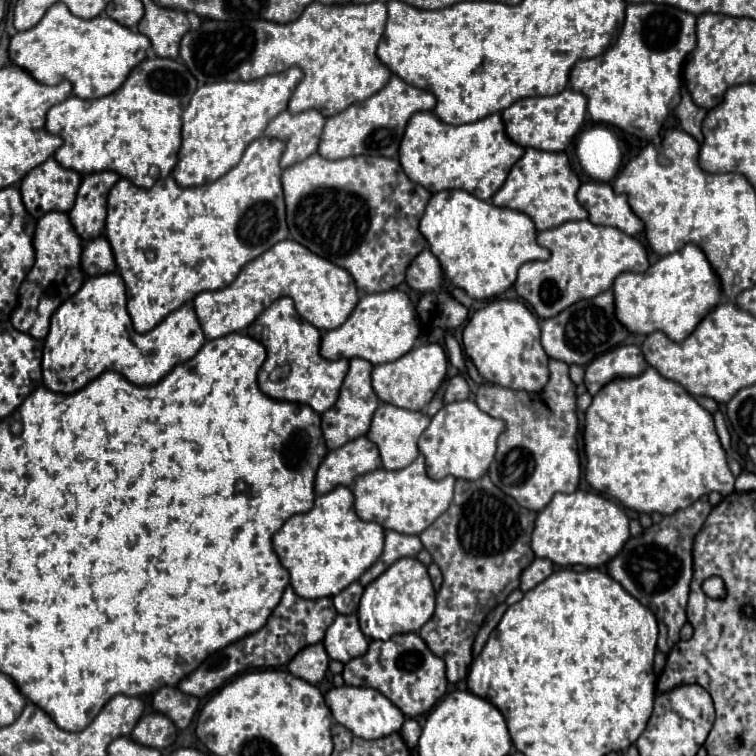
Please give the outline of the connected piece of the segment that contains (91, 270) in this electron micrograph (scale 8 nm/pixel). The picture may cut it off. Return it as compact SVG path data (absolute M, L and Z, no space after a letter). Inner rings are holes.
M96 237L94 241L86 243L82 251L82 269L88 277L116 271L114 255L106 237Z

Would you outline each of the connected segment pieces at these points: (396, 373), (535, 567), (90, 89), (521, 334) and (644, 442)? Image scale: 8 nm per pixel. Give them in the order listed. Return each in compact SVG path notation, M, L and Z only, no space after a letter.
M432 343L420 345L392 363L376 365L372 371L372 387L380 401L402 407L402 409L420 411L434 399L436 391L440 389L440 385L446 377L446 367L448 367L446 353L440 345L432 345Z
M534 559L530 567L524 569L522 579L520 579L520 591L526 593L534 589L538 583L542 583L550 573L554 571L554 565L548 559Z
M54 3L44 13L44 17L40 19L40 23L36 27L22 31L22 33L16 33L10 39L8 53L10 53L10 61L16 67L28 71L36 81L40 81L44 85L58 85L60 81L70 81L72 93L76 97L98 99L98 97L114 93L114 89L118 89L122 85L122 81L128 77L128 73L146 57L148 47L150 47L150 41L146 35L132 31L132 29L126 29L106 15L86 21L86 19L74 17L64 3Z
M500 299L478 309L464 327L462 343L478 373L494 385L538 393L550 379L548 355L540 345L540 325L522 301Z
M648 367L644 373L636 375L636 377L616 377L612 379L610 383L606 383L592 399L590 407L586 409L586 415L584 415L584 453L586 453L586 469L584 469L584 477L586 481L600 493L620 501L624 507L628 509L634 509L638 513L662 513L662 515L670 515L678 509L686 509L688 505L692 505L694 501L698 501L702 495L708 495L712 491L718 491L722 495L730 495L734 491L734 475L730 473L728 469L728 463L726 463L726 453L722 451L722 445L720 445L720 439L718 439L718 433L716 433L716 427L714 427L714 419L712 415L698 405L698 401L682 387L678 385L676 381L670 381L670 379L664 379L656 369Z

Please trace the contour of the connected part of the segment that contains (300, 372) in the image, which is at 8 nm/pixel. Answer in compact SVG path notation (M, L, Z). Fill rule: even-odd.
M282 297L274 301L258 319L256 323L260 325L260 343L266 348L268 357L258 373L258 385L264 395L276 399L276 401L288 401L288 403L300 403L300 405L310 405L316 413L324 413L330 409L336 399L338 391L342 385L342 379L348 371L348 361L326 361L320 357L320 331L304 321L296 309L290 297ZM290 365L290 373L280 379L280 381L270 381L270 371L274 367L284 367Z

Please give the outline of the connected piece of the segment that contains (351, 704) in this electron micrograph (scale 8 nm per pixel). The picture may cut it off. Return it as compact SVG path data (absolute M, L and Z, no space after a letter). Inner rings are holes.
M346 685L334 687L324 695L324 699L334 721L340 725L346 725L346 729L350 729L356 737L362 737L362 739L378 739L378 737L390 735L394 731L400 731L404 723L402 711L372 687L346 687Z

